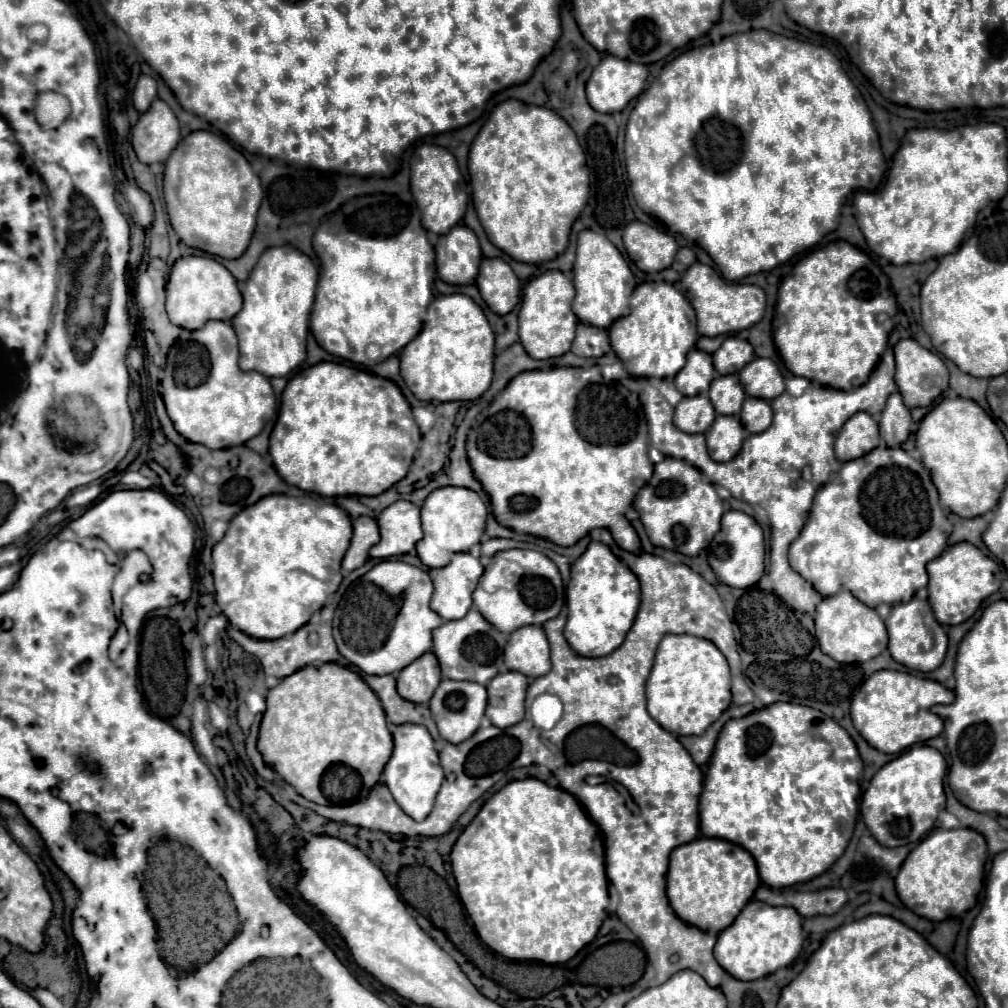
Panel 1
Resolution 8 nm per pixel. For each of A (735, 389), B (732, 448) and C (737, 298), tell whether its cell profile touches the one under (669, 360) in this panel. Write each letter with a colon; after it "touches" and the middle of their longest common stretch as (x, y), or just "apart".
A: apart
B: apart
C: touches (691, 306)

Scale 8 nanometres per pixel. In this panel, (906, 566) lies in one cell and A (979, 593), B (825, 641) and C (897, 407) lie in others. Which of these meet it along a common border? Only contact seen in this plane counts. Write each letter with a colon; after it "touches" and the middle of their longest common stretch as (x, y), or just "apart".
A: touches (926, 566)
B: touches (852, 595)
C: touches (890, 446)

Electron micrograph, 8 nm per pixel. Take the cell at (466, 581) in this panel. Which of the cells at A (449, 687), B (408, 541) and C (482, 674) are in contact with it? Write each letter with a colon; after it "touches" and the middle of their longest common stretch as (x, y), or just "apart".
A: apart
B: apart
C: touches (460, 618)

